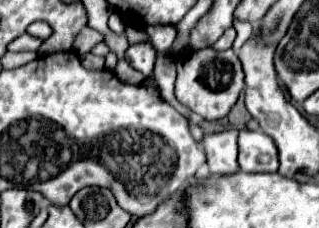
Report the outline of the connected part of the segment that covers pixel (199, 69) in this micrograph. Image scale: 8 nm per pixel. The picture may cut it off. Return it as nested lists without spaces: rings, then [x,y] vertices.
[[[199,49],[197,53],[189,53],[177,61],[175,97],[181,105],[189,107],[203,119],[225,117],[229,109],[235,105],[241,89],[243,89],[243,69],[239,57],[231,49],[227,51]]]

